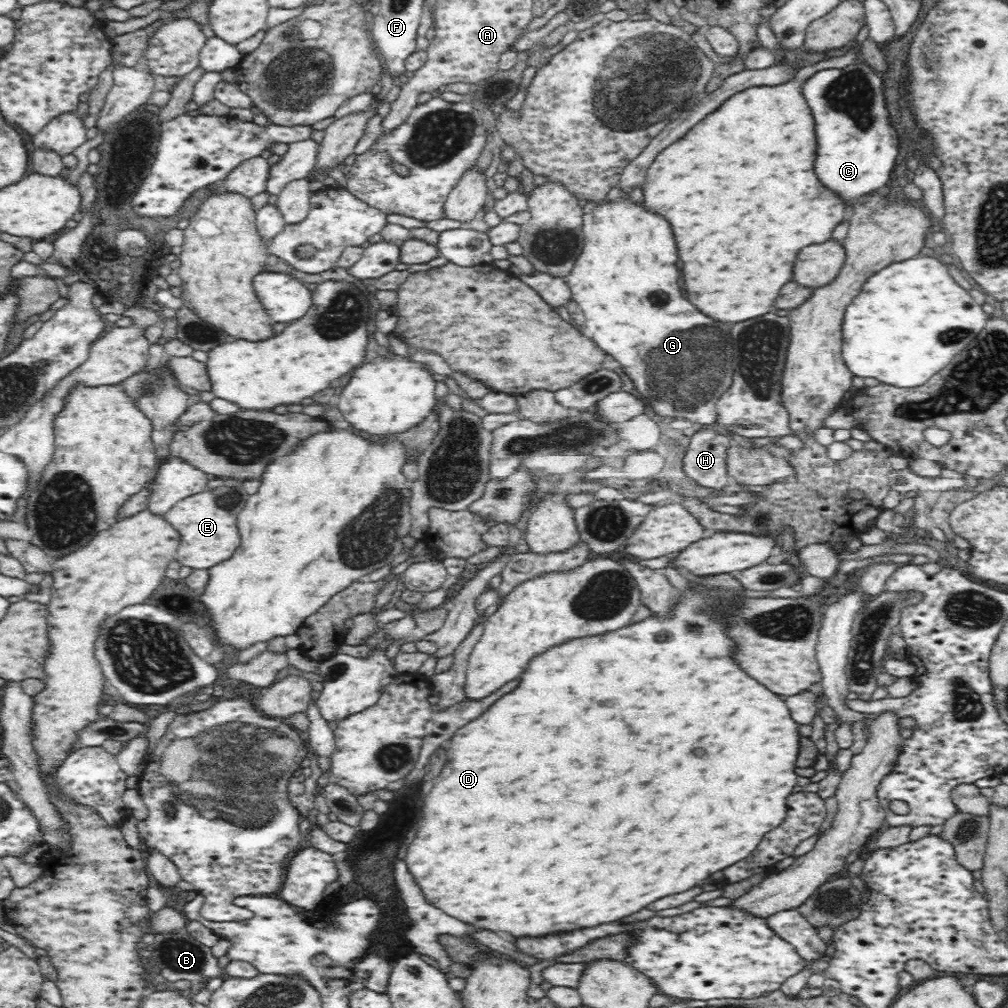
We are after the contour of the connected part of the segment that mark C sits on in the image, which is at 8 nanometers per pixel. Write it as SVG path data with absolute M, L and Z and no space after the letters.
M857 61L845 68L820 70L808 78L801 89L816 120L818 148L822 148L822 158L818 158L818 176L822 176L822 184L826 184L826 188L834 188L834 192L842 192L842 198L850 200L850 206L860 198L882 190L889 182L892 166L898 158L898 136L888 122L880 74L865 62Z

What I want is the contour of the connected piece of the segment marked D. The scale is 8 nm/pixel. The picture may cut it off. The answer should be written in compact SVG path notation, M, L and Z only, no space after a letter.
M730 575L698 578L696 584L700 590L692 592L690 600L676 606L674 618L646 618L608 634L576 637L534 657L522 673L516 690L502 696L480 718L452 736L446 748L448 762L424 800L422 820L406 852L408 870L432 906L474 929L506 932L514 941L560 936L566 932L566 924L568 928L570 924L574 924L574 928L590 928L590 924L620 920L640 912L662 896L696 886L710 874L746 858L767 832L782 824L787 815L788 797L798 784L794 769L799 757L799 725L792 720L788 707L778 695L766 686L752 686L752 678L734 662L724 666L724 658L730 660L732 639L724 634L724 624L712 616L708 602L720 600L722 604L730 604L732 598L738 598L742 592L742 584Z

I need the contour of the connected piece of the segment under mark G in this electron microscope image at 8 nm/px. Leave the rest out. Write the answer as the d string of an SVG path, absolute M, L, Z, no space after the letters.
M628 200L606 204L587 202L583 210L584 244L567 276L567 285L571 288L572 300L578 302L586 314L584 335L590 336L598 347L620 362L636 392L640 392L640 400L656 415L669 417L674 432L691 427L694 422L713 424L717 420L717 400L731 386L734 349L720 326L710 328L714 324L712 318L700 314L694 304L682 298L678 284L680 270L676 266L678 250L670 224Z

